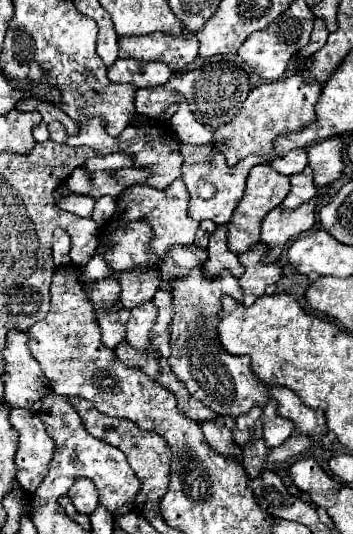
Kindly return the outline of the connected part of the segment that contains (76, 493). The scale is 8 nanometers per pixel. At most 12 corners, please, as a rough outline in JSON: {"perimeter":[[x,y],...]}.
{"perimeter":[[76,479],[68,497],[78,513],[90,515],[98,507],[96,485]]}

